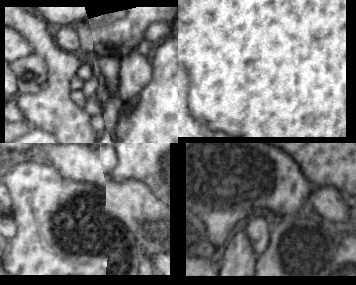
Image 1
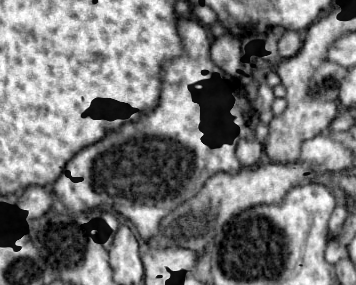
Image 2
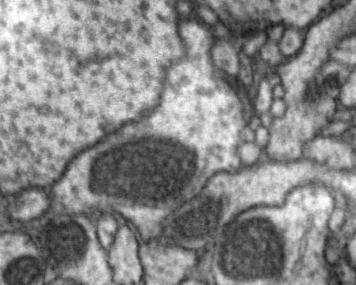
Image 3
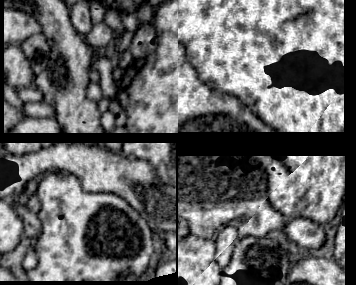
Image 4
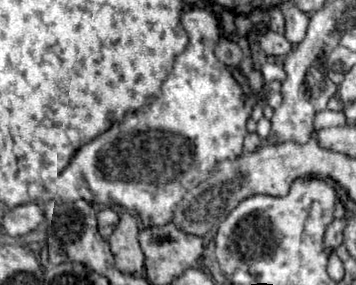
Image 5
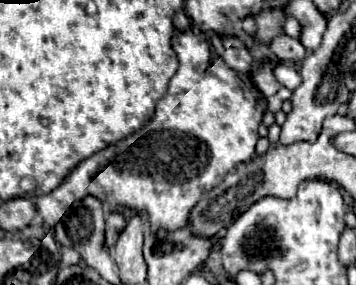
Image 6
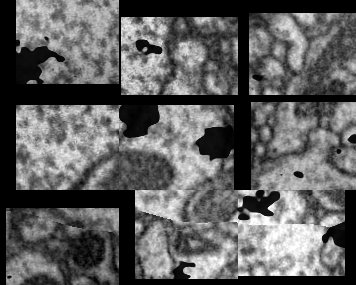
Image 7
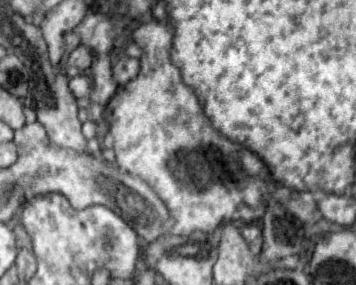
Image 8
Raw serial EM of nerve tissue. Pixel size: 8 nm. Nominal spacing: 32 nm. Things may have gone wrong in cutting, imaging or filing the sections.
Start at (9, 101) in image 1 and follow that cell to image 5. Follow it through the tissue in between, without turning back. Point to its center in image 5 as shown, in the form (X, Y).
(323, 120)

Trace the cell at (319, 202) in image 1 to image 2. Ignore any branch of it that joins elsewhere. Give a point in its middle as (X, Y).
(37, 201)

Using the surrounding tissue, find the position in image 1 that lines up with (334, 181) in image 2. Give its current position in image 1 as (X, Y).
(7, 159)

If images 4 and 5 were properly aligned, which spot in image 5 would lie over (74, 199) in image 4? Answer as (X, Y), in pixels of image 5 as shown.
(295, 203)

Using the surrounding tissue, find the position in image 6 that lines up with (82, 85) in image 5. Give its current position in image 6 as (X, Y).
(74, 106)

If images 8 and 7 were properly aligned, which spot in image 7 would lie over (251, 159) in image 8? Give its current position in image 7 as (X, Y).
(105, 168)

